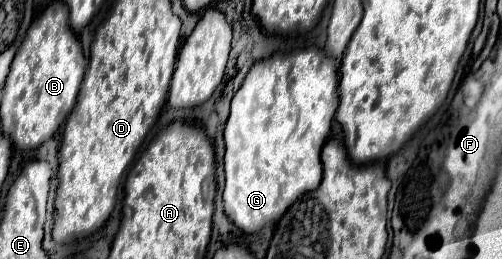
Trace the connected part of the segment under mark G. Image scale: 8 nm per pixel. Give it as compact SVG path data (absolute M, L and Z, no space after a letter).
M308 47L300 53L290 53L290 55L282 55L282 53L276 53L274 57L270 59L262 59L258 63L254 63L254 67L250 69L250 73L246 75L242 87L236 91L234 99L232 99L232 109L230 109L230 117L228 117L228 123L226 123L226 129L224 129L224 139L226 139L226 189L224 189L224 211L226 215L230 217L230 221L240 227L242 231L246 233L256 233L260 231L266 223L276 223L284 213L286 209L304 193L308 191L314 191L320 181L322 181L322 161L320 161L320 151L324 147L324 141L330 133L330 127L332 127L332 117L338 109L338 63L336 59L328 57L322 49L318 47Z

